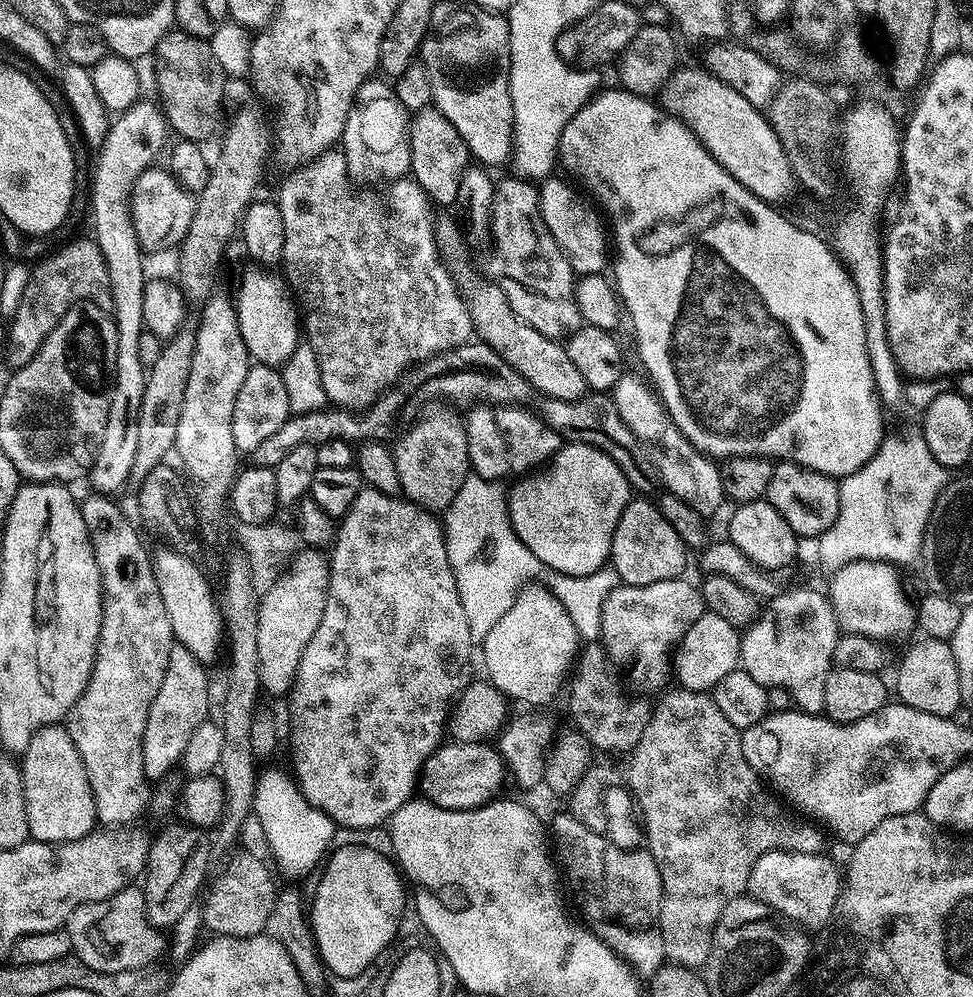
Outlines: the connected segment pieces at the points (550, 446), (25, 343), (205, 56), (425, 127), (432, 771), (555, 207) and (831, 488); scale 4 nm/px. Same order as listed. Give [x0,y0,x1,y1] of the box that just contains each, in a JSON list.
[[466,402,562,482],[8,239,112,369],[155,30,226,142],[408,106,470,205],[418,743,502,808],[539,174,610,277],[766,460,840,538]]

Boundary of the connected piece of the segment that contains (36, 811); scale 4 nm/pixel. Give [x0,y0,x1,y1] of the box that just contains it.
[19,724,97,844]

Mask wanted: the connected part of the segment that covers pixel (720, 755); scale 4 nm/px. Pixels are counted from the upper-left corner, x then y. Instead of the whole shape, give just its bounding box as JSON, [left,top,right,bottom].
[626,686,825,970]

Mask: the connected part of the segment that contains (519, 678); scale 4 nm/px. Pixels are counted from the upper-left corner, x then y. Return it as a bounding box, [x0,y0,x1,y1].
[482,588,578,704]

